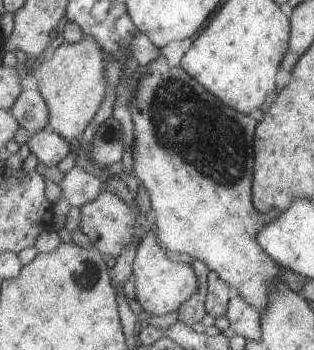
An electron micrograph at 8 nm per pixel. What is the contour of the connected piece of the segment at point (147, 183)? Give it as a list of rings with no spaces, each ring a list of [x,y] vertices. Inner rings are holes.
[[[164,55],[148,66],[140,65],[135,73],[138,87],[130,101],[136,125],[133,169],[139,183],[150,193],[159,241],[171,252],[186,253],[195,260],[205,262],[223,281],[240,293],[248,304],[265,313],[270,302],[271,287],[281,285],[277,277],[281,265],[259,245],[258,235],[279,219],[281,211],[273,209],[263,214],[254,206],[258,122],[251,115],[224,104],[185,68],[173,67]]]

